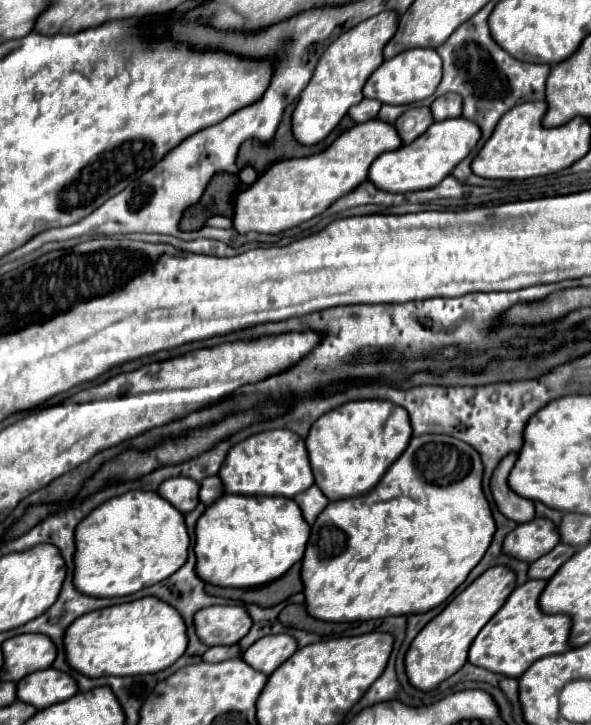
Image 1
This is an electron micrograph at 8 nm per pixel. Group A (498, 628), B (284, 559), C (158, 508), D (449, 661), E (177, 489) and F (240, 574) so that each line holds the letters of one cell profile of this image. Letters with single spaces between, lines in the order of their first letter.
A
B F
C
D
E

